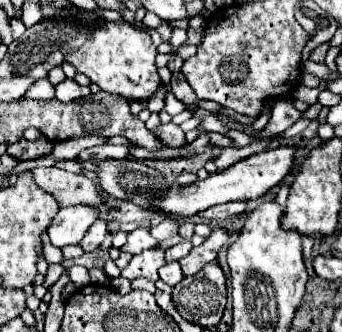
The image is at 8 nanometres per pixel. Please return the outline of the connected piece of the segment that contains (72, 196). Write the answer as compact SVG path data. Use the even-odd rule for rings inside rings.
M36 167L32 173L36 183L40 183L42 189L48 189L56 197L60 207L70 207L74 203L84 205L106 203L98 193L98 187L86 177L62 171L58 167Z

